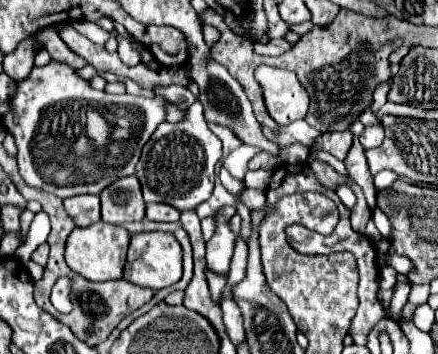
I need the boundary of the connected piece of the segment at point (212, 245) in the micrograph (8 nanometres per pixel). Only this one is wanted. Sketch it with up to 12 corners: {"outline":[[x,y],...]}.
{"outline":[[234,208],[214,216],[216,232],[206,246],[206,268],[228,276],[236,234],[230,228]]}

